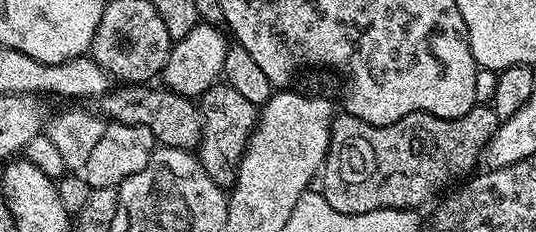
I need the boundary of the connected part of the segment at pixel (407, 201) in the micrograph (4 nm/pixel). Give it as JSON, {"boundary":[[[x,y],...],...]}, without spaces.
{"boundary":[[[475,106],[460,118],[440,118],[436,114],[413,112],[388,126],[372,126],[349,114],[335,115],[324,165],[324,195],[328,206],[340,214],[368,214],[372,210],[385,208],[421,209],[421,204],[428,203],[430,199],[433,201],[443,190],[469,177],[479,167],[486,143],[492,134],[496,134],[499,123],[497,114],[490,106]]]}

